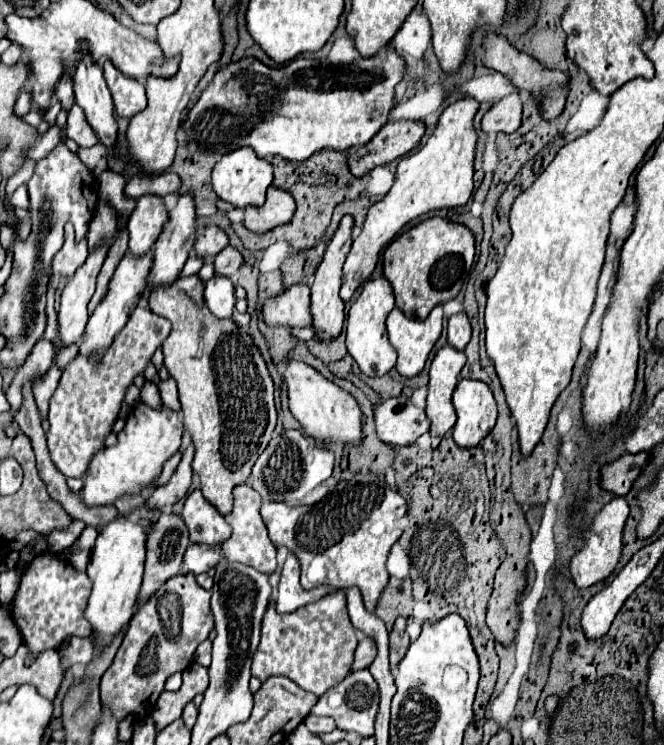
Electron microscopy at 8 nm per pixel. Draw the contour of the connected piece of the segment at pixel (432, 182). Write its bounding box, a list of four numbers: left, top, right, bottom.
[339,98,479,302]

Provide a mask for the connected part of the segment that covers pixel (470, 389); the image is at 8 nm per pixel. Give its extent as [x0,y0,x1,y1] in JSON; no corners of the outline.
[453,380,497,448]

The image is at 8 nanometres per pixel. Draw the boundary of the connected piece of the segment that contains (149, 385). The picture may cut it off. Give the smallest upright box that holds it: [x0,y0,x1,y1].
[141,382,161,408]

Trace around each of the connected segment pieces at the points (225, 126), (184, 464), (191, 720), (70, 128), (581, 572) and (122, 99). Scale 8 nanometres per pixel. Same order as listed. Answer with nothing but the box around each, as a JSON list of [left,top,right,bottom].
[[185,46,405,162],[147,444,193,508],[181,702,197,728],[67,104,99,148],[569,498,629,588],[103,62,147,118]]

